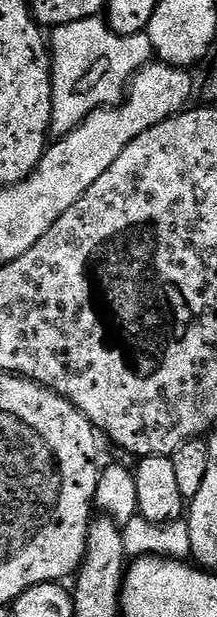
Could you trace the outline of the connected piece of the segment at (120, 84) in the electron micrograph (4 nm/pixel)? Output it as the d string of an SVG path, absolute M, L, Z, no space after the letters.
M97 17L95 19L87 19L86 21L74 21L70 25L65 27L57 27L51 32L50 35L50 58L52 61L52 126L51 130L55 132L57 136L67 135L69 131L72 131L78 124L83 121L89 115L91 111L97 111L100 107L111 107L123 100L126 94L126 88L129 83L132 82L136 72L148 66L150 60L153 58L154 52L150 45L150 37L146 33L138 35L119 35L114 33L111 27L103 18Z

